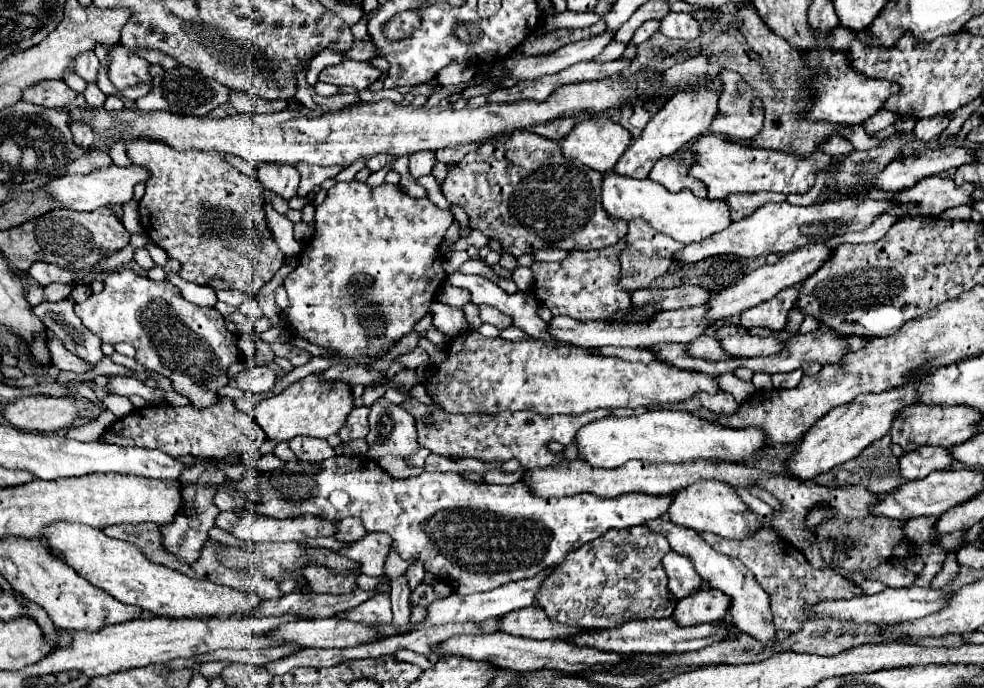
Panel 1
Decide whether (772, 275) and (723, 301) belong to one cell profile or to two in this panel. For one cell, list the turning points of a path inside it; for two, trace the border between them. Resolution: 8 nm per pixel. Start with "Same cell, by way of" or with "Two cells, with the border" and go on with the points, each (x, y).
Same cell, by way of (747, 288)

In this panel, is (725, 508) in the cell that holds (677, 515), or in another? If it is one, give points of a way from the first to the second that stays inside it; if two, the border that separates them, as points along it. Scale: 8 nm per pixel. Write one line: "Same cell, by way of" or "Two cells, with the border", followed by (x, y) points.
Same cell, by way of (714, 507)

